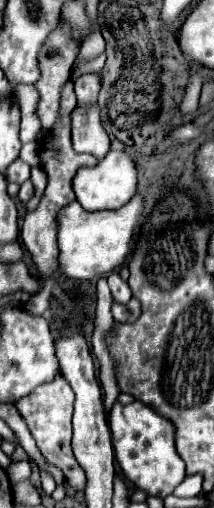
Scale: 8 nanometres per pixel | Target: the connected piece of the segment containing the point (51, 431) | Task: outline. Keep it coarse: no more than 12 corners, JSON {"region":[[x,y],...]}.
{"region":[[58,372],[16,402],[46,462],[74,490],[72,456],[74,390]]}

